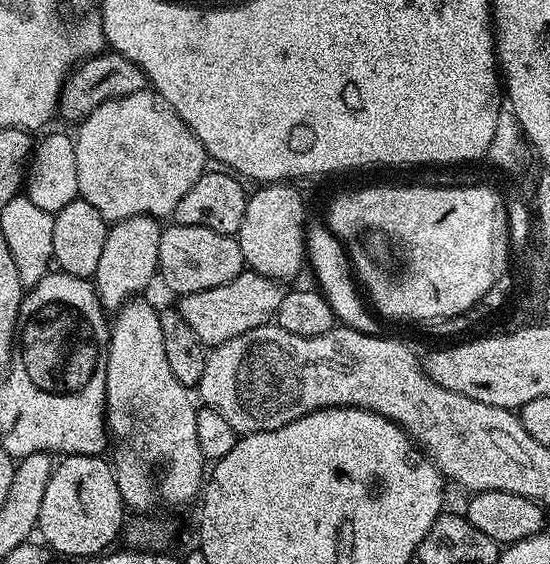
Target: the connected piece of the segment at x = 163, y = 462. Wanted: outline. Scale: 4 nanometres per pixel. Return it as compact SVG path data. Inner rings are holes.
M145 298L128 300L116 309L111 320L111 331L105 354L105 422L111 437L111 463L117 476L121 502L126 509L137 514L149 514L152 508L162 504L165 508L181 508L198 499L207 472L207 461L199 450L199 438L195 435L195 418L198 405L193 404L190 389L183 386L171 374L167 363L167 350L163 346L161 312L153 309Z

